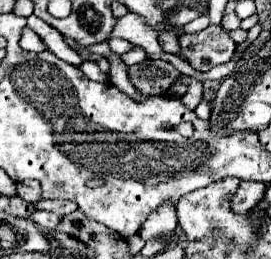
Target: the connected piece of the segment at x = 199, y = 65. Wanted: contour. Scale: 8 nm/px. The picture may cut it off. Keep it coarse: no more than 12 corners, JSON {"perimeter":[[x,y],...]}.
{"perimeter":[[221,25],[181,35],[179,57],[201,73],[231,61]]}

